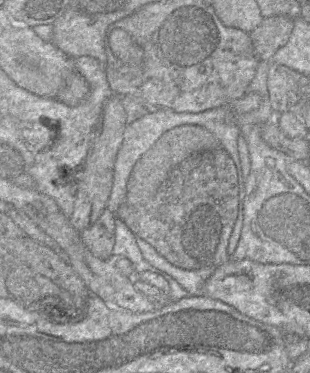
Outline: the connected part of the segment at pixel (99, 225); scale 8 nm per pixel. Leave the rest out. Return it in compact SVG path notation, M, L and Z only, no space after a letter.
M106 208L99 219L80 235L94 256L104 261L110 260L115 243L115 216Z

